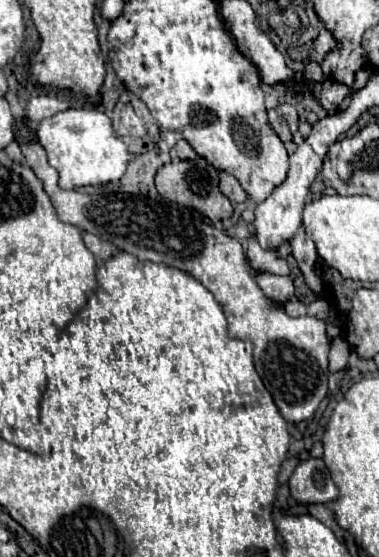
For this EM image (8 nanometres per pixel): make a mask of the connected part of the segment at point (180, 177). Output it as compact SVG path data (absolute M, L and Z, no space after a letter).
M178 159L168 165L162 165L156 173L156 189L164 199L174 201L184 207L192 207L214 223L228 219L232 215L232 203L218 189L218 171L204 159L194 159L194 161Z

